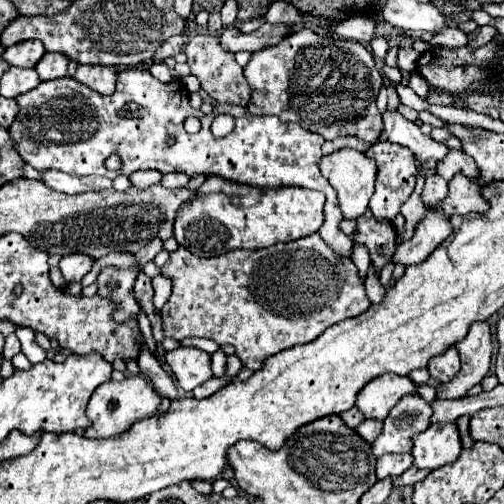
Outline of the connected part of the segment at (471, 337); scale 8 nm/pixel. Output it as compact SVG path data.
M473 323L469 327L469 333L465 339L461 339L457 345L461 355L461 371L455 379L447 383L439 383L435 387L437 399L459 399L465 397L471 387L475 387L489 371L491 363L491 331L489 323Z

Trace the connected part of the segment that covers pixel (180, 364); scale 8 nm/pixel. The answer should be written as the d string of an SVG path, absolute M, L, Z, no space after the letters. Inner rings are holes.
M179 347L173 351L165 351L165 363L173 369L179 387L185 391L195 389L197 385L211 379L211 355L197 347Z

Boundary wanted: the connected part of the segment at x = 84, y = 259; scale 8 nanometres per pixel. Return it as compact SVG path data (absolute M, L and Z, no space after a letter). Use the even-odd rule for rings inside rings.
M79 253L61 257L59 261L59 269L67 283L79 283L91 271L91 265L93 261L87 255L79 255Z

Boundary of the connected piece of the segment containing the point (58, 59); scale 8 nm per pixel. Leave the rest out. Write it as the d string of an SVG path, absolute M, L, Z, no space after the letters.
M45 53L35 69L37 69L41 81L51 81L51 79L57 79L57 77L65 77L67 65L69 65L69 59L65 55Z

